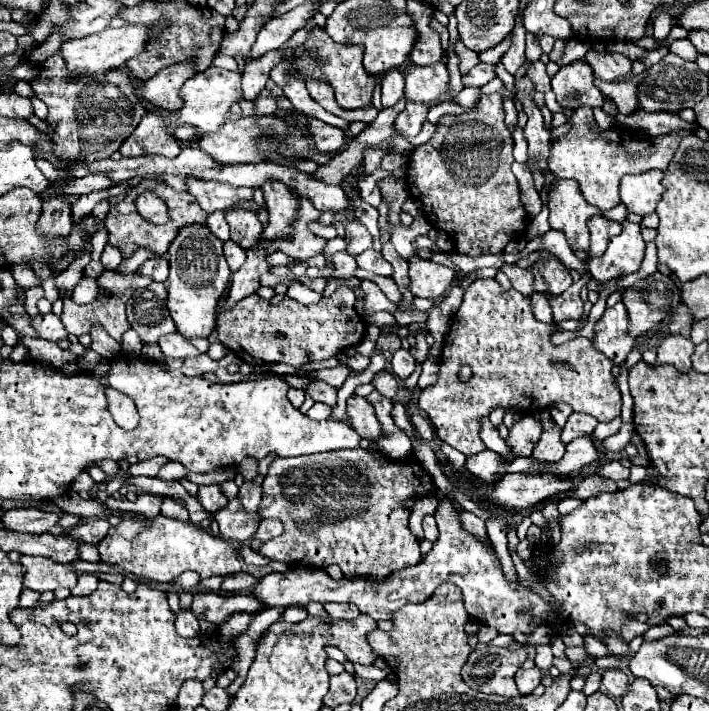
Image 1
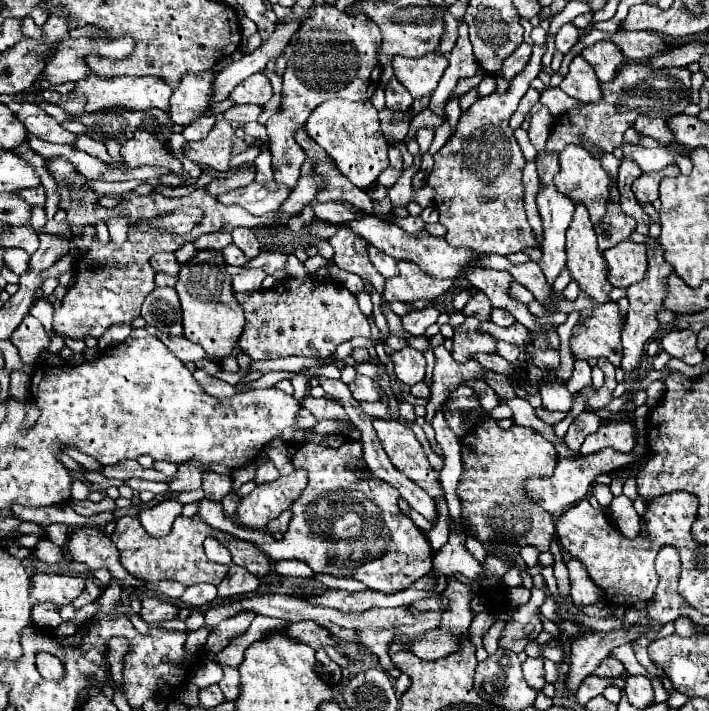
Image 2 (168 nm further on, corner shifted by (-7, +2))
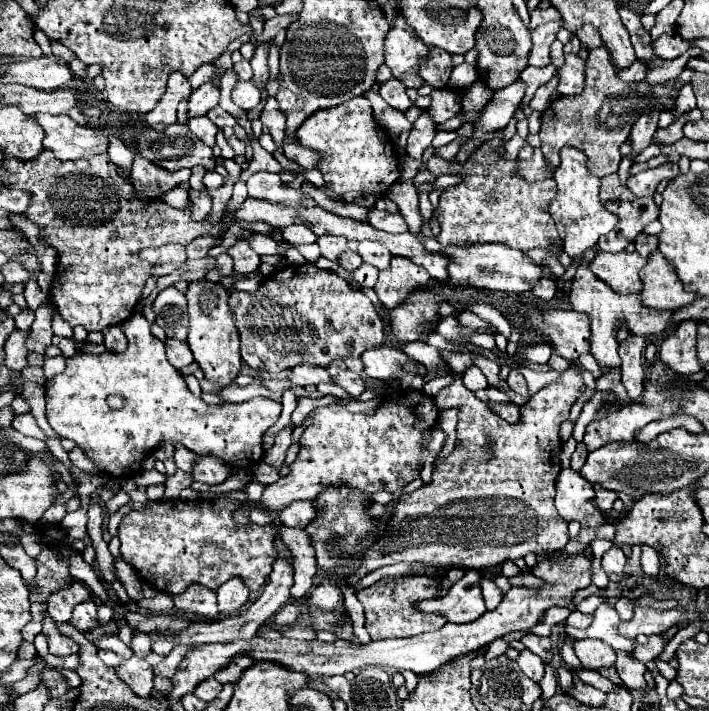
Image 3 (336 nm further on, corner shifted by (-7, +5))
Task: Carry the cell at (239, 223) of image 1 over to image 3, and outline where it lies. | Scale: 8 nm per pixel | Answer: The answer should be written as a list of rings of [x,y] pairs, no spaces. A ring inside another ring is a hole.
[[[240,239],[236,245],[232,245],[228,249],[228,255],[234,261],[234,273],[238,277],[252,277],[250,273],[256,273],[258,265],[260,265],[260,257],[254,253],[254,249],[244,239]]]

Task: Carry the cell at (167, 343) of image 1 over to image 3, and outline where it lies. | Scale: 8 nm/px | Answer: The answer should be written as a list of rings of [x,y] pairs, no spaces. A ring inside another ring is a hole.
[[[166,339],[166,357],[172,363],[172,367],[176,367],[176,369],[182,369],[182,367],[194,363],[188,343],[182,343],[178,339]]]

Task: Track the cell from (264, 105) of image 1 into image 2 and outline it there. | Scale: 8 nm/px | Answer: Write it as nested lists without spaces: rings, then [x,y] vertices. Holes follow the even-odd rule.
[[[232,106],[224,112],[224,118],[230,122],[238,122],[238,124],[246,124],[252,122],[260,116],[260,112],[264,112],[264,106]]]

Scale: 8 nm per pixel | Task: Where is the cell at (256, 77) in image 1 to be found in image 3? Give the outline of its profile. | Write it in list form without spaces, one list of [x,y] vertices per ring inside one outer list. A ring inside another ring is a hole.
[[[250,81],[238,83],[232,91],[232,101],[244,111],[252,111],[260,103],[260,89]]]

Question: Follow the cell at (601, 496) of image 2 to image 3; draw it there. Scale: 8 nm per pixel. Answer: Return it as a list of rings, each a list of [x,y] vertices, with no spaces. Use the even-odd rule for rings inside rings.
[[[596,487],[596,505],[598,505],[598,509],[600,511],[604,511],[604,513],[608,513],[610,509],[612,509],[612,503],[618,499],[618,495],[614,493],[614,491],[608,491],[608,489],[604,489],[604,487]]]

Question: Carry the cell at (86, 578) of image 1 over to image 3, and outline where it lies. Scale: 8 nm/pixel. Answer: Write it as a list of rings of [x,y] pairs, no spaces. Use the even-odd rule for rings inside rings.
[[[86,601],[86,603],[76,605],[72,619],[70,619],[70,625],[76,627],[80,633],[90,633],[90,631],[98,629],[100,623],[98,623],[98,613],[96,613],[96,603]]]

